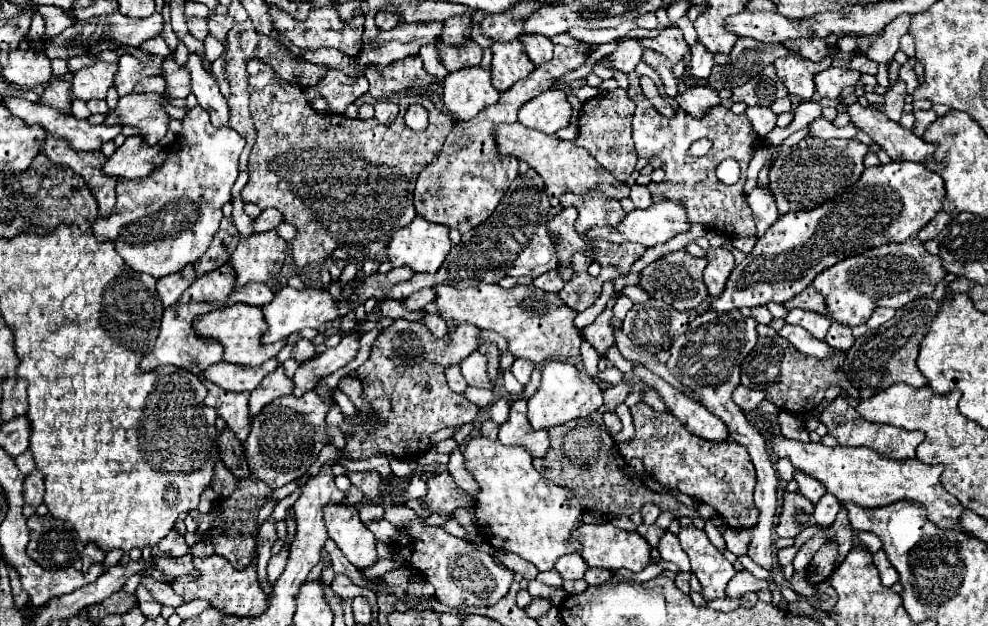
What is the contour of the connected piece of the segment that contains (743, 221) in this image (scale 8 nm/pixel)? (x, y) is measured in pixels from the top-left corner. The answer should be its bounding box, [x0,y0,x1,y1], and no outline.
[626,61,760,237]

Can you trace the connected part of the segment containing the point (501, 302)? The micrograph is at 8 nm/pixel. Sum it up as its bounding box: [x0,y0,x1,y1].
[434,285,580,363]

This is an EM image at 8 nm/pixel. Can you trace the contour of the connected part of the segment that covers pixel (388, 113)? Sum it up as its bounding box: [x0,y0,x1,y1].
[374,101,398,123]

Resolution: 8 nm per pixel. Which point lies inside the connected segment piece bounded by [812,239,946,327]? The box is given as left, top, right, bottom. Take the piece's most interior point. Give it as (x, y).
(892, 275)

